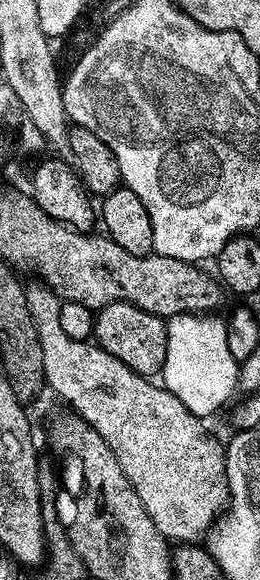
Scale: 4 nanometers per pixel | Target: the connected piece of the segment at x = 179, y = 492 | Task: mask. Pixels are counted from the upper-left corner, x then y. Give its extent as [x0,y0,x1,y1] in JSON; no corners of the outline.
[26,280,229,544]

